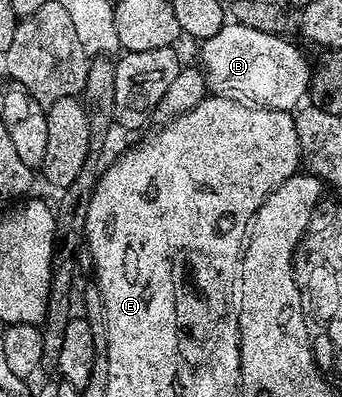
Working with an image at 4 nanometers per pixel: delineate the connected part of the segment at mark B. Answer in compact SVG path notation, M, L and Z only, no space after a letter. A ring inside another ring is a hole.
M233 21L223 22L221 29L212 33L212 37L201 40L200 43L200 47L202 47L200 70L206 79L207 92L237 103L248 103L252 107L267 107L270 111L293 112L307 98L312 63L302 56L296 44L289 43L280 36L281 34L260 29L248 29L248 25L240 25Z

